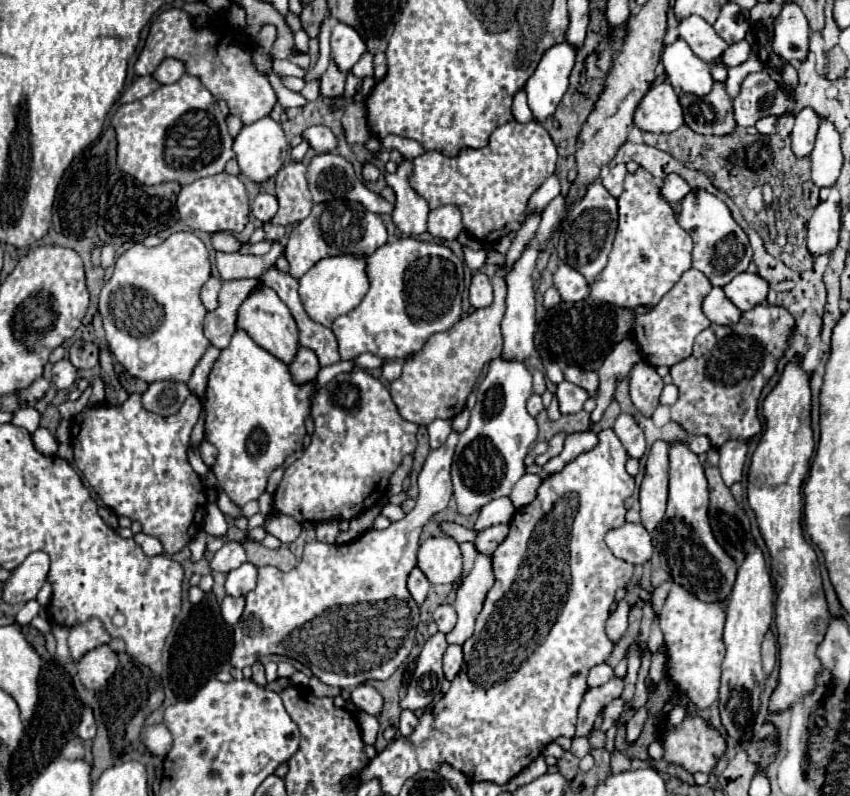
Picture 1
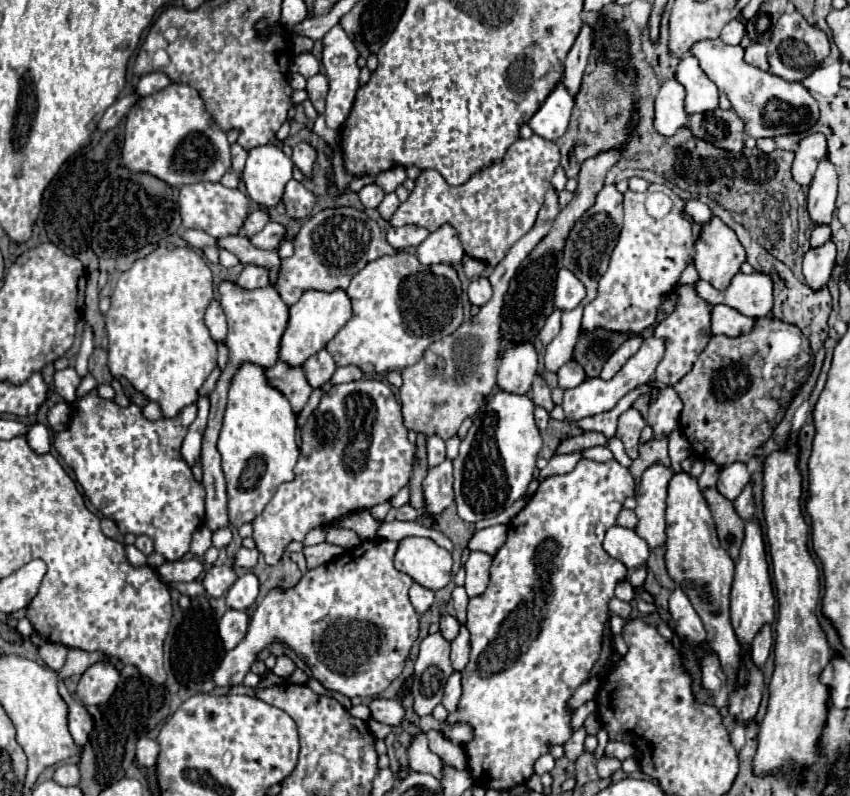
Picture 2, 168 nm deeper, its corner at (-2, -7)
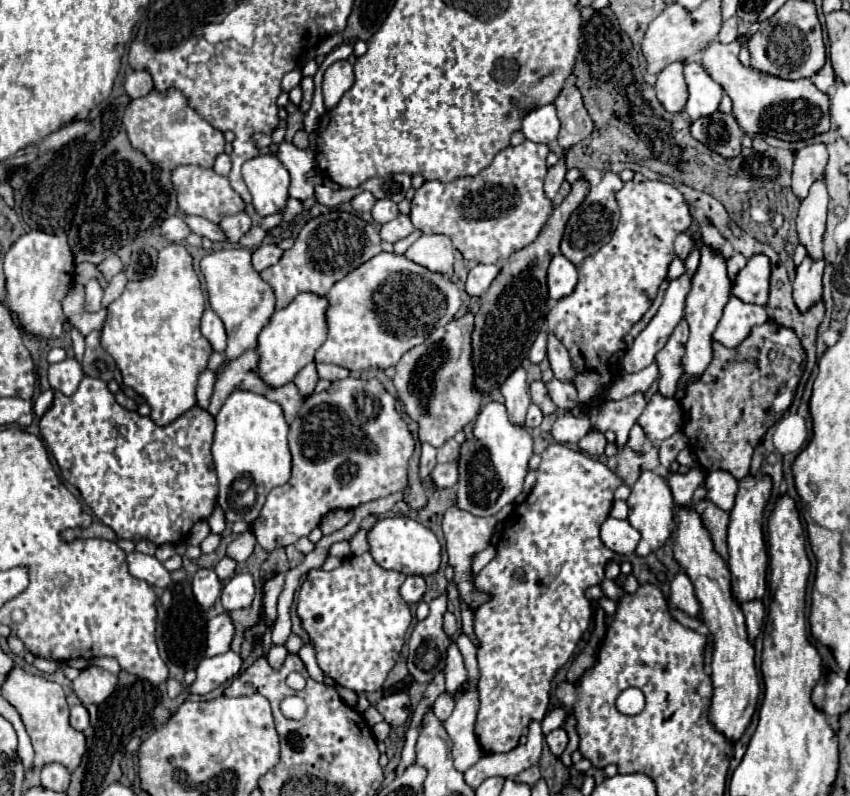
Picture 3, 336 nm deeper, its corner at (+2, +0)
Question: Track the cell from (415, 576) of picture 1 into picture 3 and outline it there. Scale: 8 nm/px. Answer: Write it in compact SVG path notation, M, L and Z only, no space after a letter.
M406 577L404 585L400 587L400 595L406 603L418 603L426 591L426 581L422 577Z

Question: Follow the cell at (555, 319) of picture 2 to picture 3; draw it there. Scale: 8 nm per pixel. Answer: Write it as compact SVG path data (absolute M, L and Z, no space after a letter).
M540 331L532 349L530 349L530 361L532 363L540 363L546 357L546 339L548 339L548 331Z

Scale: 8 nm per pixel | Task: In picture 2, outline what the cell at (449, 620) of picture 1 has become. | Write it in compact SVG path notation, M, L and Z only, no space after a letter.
M442 616L440 618L440 632L446 640L454 640L458 636L458 630L460 630L460 624L454 616Z

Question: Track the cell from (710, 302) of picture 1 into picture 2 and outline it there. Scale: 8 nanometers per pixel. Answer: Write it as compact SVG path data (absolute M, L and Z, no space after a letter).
M714 306L712 310L712 334L722 334L736 338L740 334L748 334L756 324L756 318L748 318L730 306Z

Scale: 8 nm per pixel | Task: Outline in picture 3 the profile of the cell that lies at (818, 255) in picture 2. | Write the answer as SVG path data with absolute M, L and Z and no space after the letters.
M806 255L798 265L794 279L794 301L800 311L806 311L822 297L822 271L824 259L810 259L810 255Z

